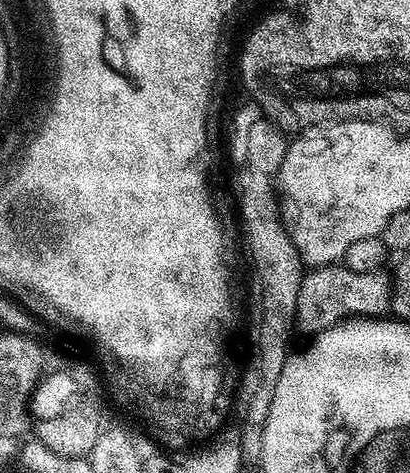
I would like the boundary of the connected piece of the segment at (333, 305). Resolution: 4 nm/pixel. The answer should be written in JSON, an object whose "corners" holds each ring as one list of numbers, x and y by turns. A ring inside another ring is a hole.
{"corners":[[342,264,313,268,304,273,303,283,297,292,295,324,298,333,316,336,344,320,386,315,391,309,392,279,385,275,386,273,377,270,353,272]]}

